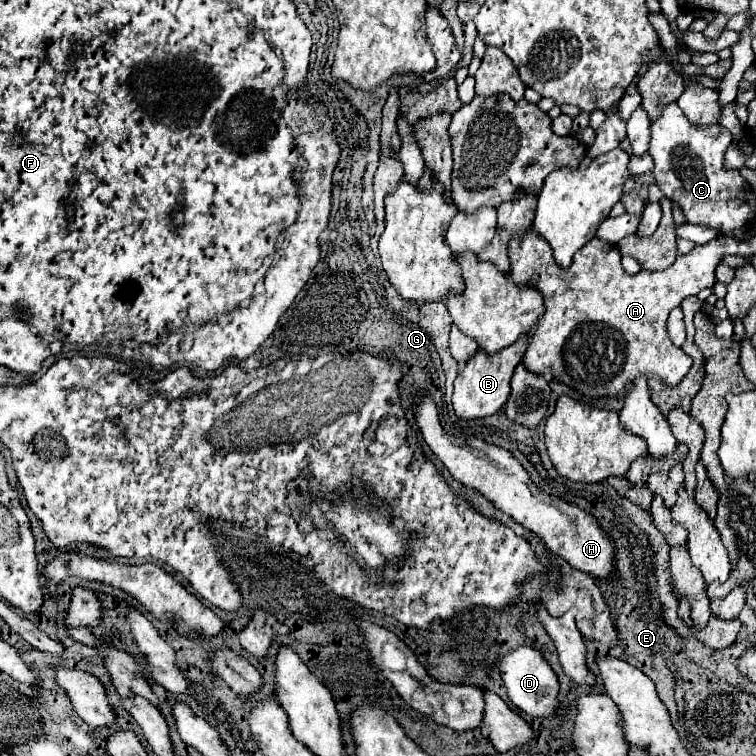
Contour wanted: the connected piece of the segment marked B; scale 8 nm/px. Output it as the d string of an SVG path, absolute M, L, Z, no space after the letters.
M527 337L517 339L517 343L513 343L513 347L505 347L493 355L479 349L477 355L473 355L473 359L469 359L465 363L465 367L459 371L459 375L455 379L453 407L455 407L457 417L477 419L477 417L487 417L487 415L497 413L509 397L509 391L511 391L509 381L511 381L515 367L521 363L525 349L527 349Z

